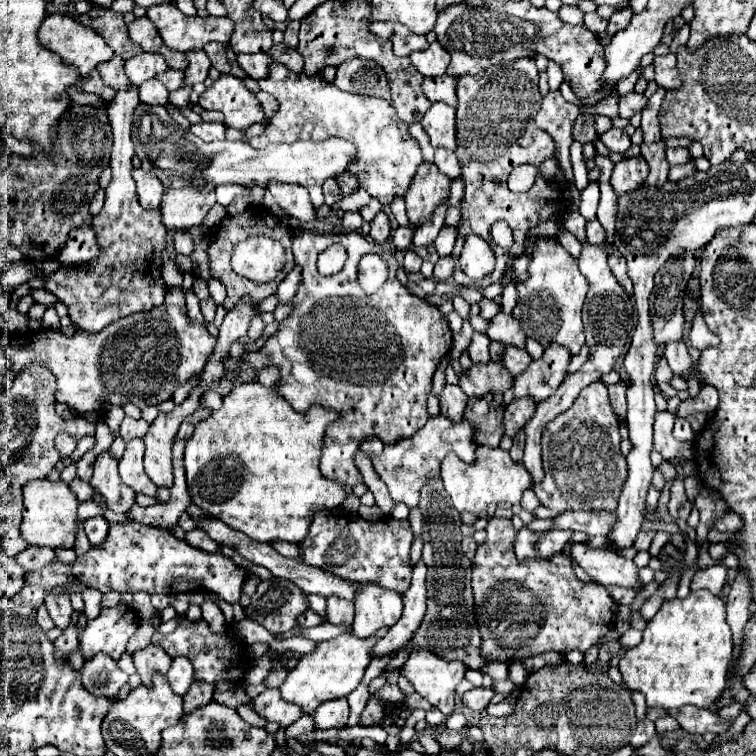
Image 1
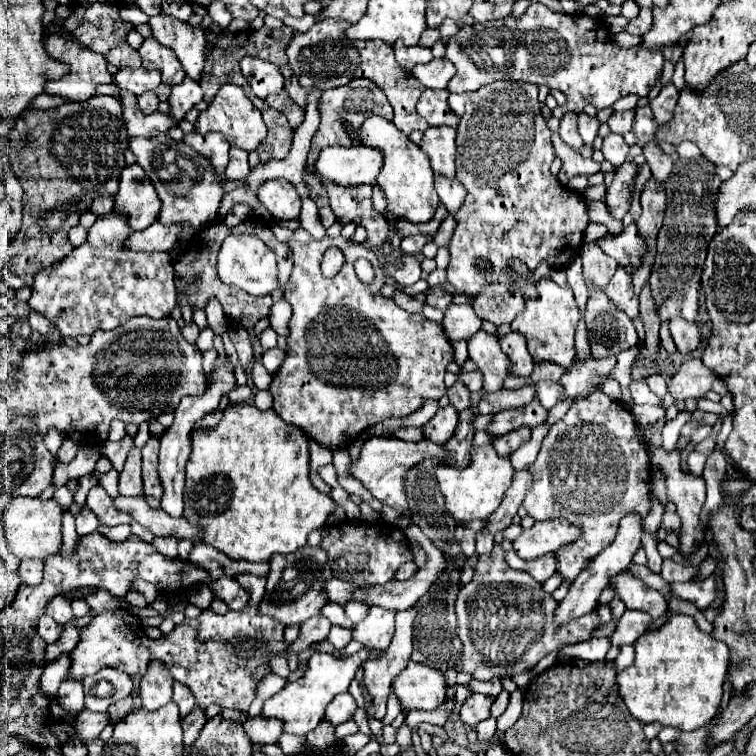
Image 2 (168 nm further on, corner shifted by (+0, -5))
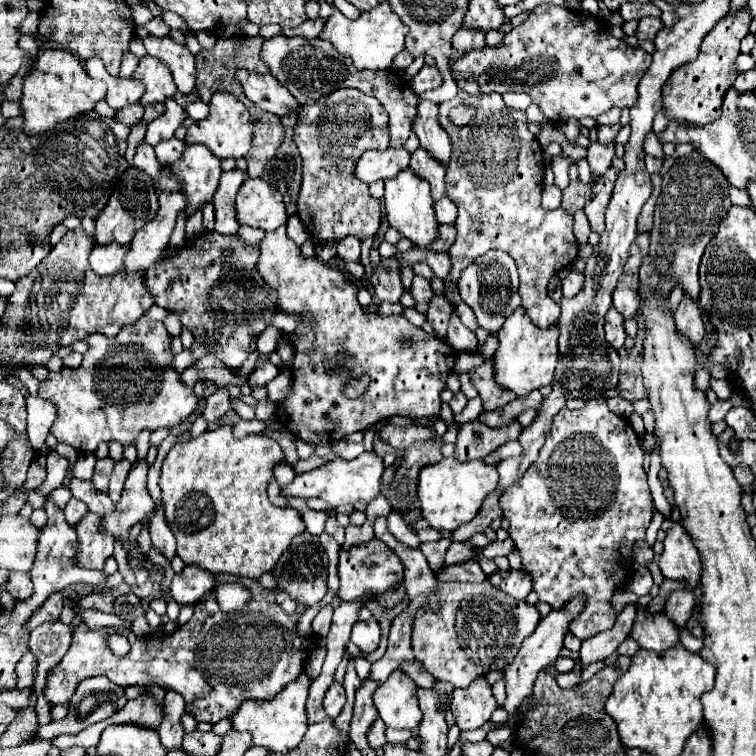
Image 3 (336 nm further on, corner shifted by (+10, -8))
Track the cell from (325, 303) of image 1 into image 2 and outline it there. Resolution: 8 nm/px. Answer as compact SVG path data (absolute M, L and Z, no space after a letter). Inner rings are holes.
M296 229L294 235L290 237L290 241L288 241L286 245L290 247L290 251L292 251L292 255L294 255L294 271L292 271L288 283L282 287L282 289L284 289L282 295L284 295L284 299L292 305L294 315L292 315L292 319L290 319L290 335L288 335L286 359L284 359L280 371L274 375L274 383L272 383L272 387L270 387L270 393L274 395L274 407L272 407L272 409L276 409L276 413L278 413L280 417L284 417L286 423L290 423L290 425L300 425L300 429L302 429L310 439L314 439L316 443L320 443L322 447L328 447L328 449L346 447L346 445L350 445L362 431L366 431L368 427L372 427L372 425L376 425L376 423L380 423L380 421L384 421L384 419L388 419L388 417L406 417L406 415L418 411L428 399L440 399L440 397L446 395L444 375L446 375L448 363L454 359L454 351L452 351L450 341L446 339L446 333L444 333L442 325L424 319L420 313L412 315L412 313L400 309L392 299L380 297L380 283L384 283L384 265L380 265L380 261L378 261L378 257L374 255L372 249L368 249L366 245L354 245L352 241L348 241L348 239L344 239L344 237L336 237L336 239L324 237L324 239L316 241L316 239L314 239L308 231L304 231L304 229ZM330 247L338 247L338 249L344 253L344 267L342 267L332 279L326 279L326 277L322 275L322 271L320 271L320 263L322 263L322 255L324 255L326 249L330 249ZM356 257L366 257L366 259L372 263L372 267L374 267L374 279L372 279L370 285L364 285L364 283L356 277L354 267L352 267L352 263L354 263Z

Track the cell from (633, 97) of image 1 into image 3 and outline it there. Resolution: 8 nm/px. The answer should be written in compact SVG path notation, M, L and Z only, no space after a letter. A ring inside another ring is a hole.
M614 124L614 126L598 126L598 142L600 144L612 144L616 134L620 132L620 124Z

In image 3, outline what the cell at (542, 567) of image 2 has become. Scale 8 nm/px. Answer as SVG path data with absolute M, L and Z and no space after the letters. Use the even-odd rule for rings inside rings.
M514 568L496 570L490 576L490 580L494 586L502 588L506 594L510 594L516 600L524 600L532 590L532 576L524 568L520 568L520 570L514 570Z

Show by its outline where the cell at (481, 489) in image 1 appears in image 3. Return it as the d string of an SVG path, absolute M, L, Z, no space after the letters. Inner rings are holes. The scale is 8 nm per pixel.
M442 458L438 464L424 466L418 482L418 496L422 500L422 512L428 524L436 530L454 530L462 522L470 522L482 508L484 498L498 486L496 466L488 466L484 460L460 462L454 458Z

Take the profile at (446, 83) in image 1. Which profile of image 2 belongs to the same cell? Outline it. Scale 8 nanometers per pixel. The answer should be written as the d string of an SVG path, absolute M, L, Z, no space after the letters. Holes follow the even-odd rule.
M424 89L418 101L418 115L426 119L430 127L458 127L458 117L448 109L448 89Z

